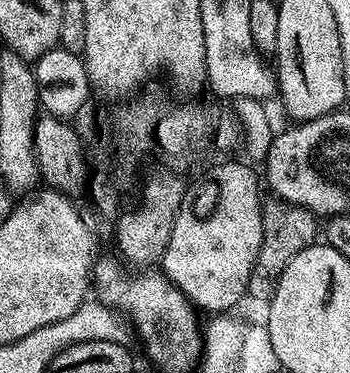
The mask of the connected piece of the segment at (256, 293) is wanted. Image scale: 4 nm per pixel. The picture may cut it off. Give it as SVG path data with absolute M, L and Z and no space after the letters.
M271 197L263 204L261 217L261 249L257 253L257 261L253 265L253 273L249 273L247 295L255 298L257 302L266 304L275 295L281 273L285 273L285 265L297 257L306 247L312 246L315 239L315 223L317 216L307 207L287 203L286 200Z

